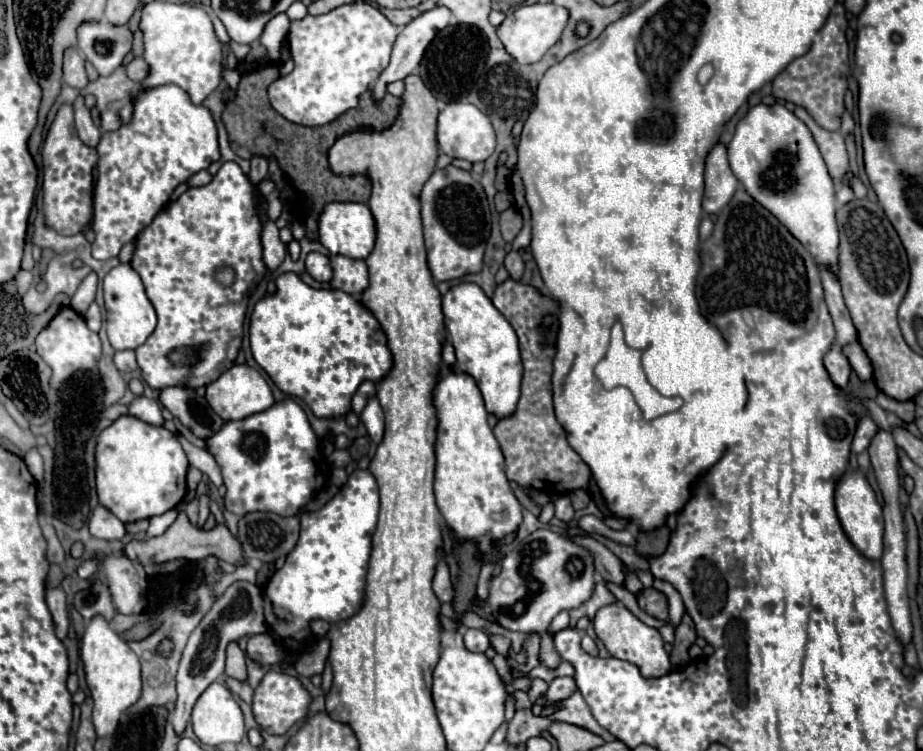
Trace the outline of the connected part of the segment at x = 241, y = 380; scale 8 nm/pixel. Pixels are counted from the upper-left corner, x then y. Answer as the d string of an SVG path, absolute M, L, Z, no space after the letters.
M234 365L206 387L206 401L224 421L232 421L232 419L244 419L248 415L268 409L274 403L274 397L266 379L256 369L248 365Z

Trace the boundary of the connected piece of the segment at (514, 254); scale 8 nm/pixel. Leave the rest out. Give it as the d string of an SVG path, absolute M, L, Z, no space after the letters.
M510 251L506 255L506 259L504 259L504 265L506 265L506 269L508 269L512 279L518 281L522 277L522 273L524 273L524 259L522 259L522 255L518 251Z

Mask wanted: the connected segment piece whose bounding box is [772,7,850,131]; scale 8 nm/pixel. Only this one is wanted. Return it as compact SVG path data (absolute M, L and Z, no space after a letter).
M836 7L828 17L826 25L818 31L812 49L794 59L774 81L774 97L804 107L812 119L828 131L838 131L844 113L844 93L848 89L848 43L846 43L846 17L842 7Z

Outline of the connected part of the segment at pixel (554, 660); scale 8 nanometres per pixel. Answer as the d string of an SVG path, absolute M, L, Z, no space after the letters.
M554 647L554 649L540 649L538 659L540 659L540 663L546 665L548 669L556 669L556 667L560 665L560 661L562 661L560 655L558 655L558 651L556 651L556 647Z

